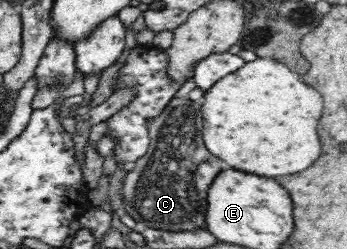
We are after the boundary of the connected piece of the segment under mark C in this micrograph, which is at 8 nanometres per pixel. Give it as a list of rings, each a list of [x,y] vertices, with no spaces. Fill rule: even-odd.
[[[172,98],[164,111],[147,126],[150,145],[146,155],[130,168],[123,178],[124,212],[145,228],[166,231],[193,231],[207,228],[207,189],[220,171],[216,157],[210,157],[200,127],[202,100]]]

